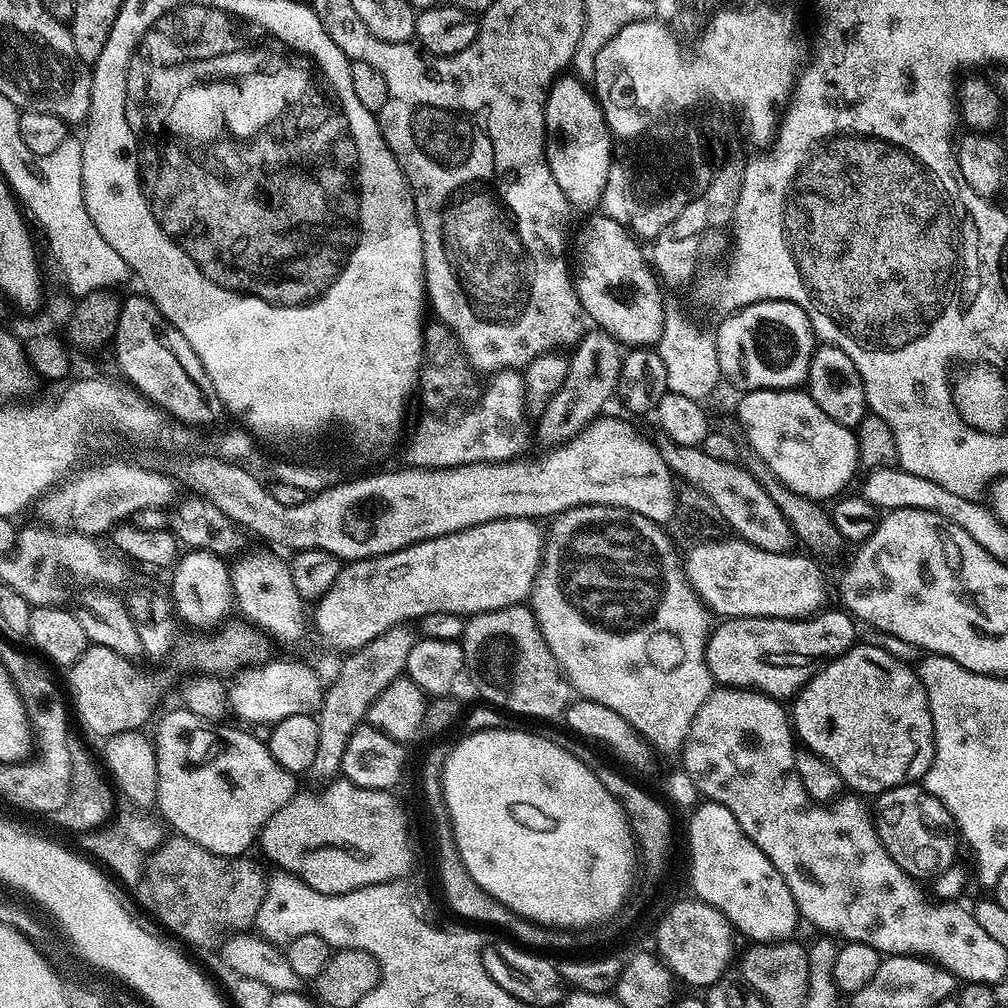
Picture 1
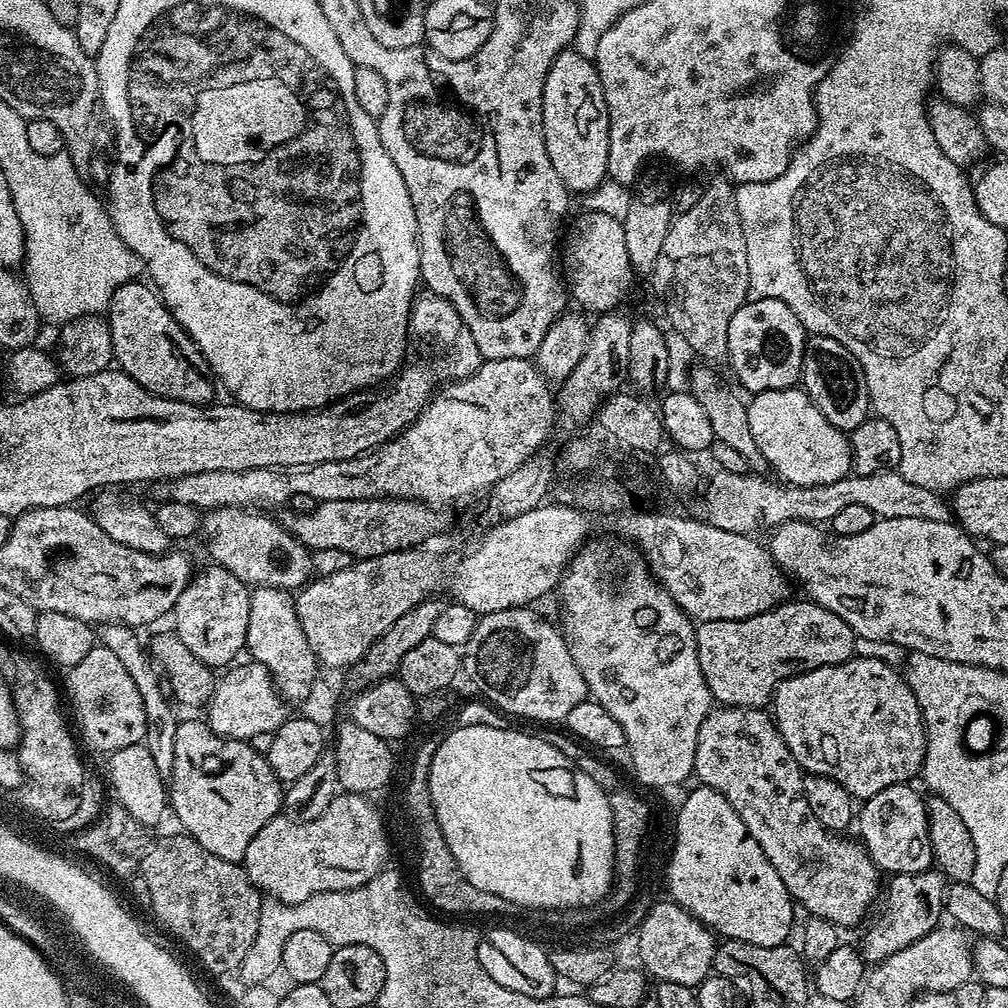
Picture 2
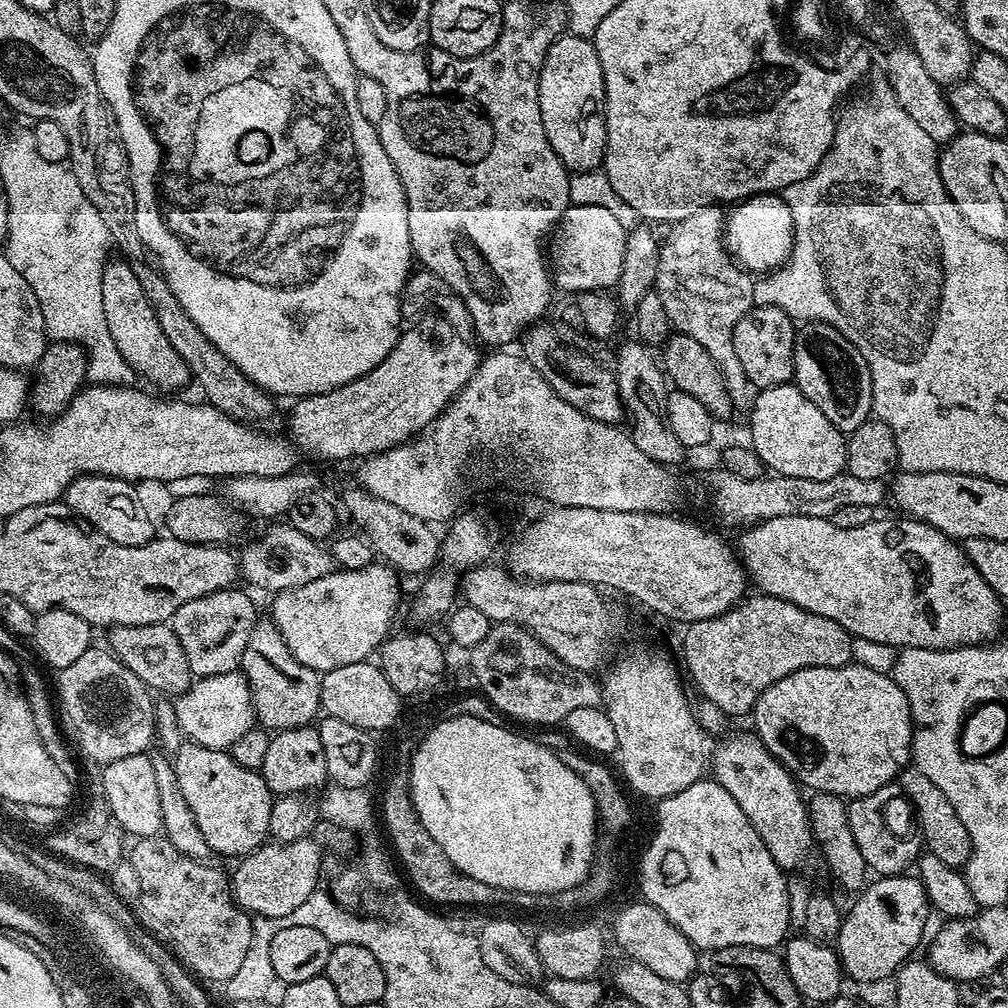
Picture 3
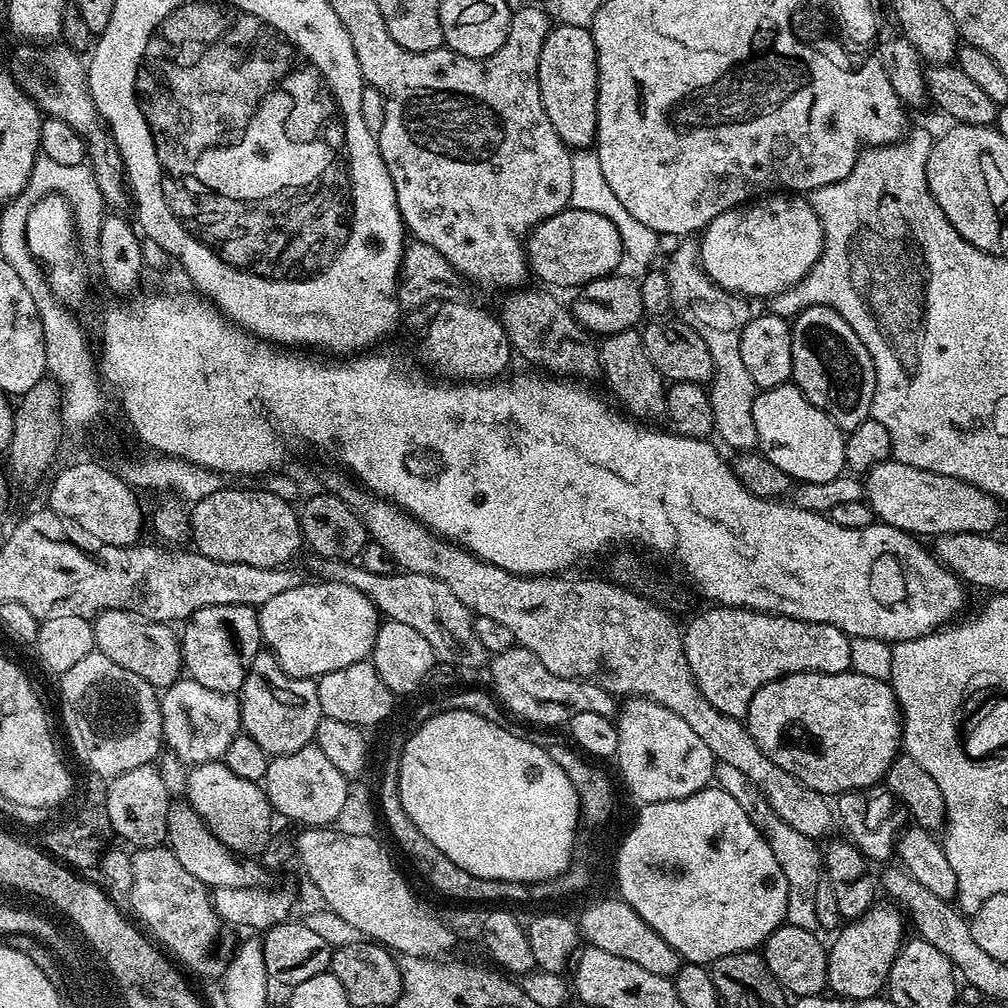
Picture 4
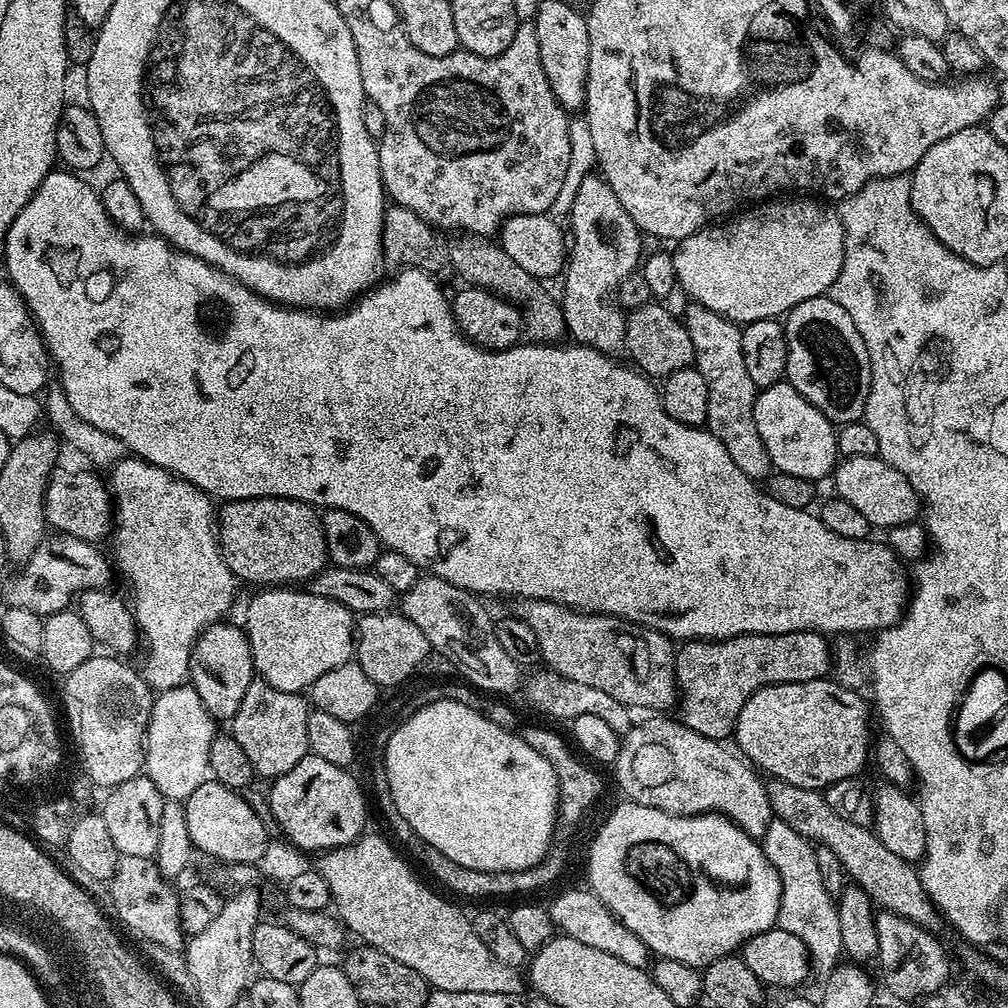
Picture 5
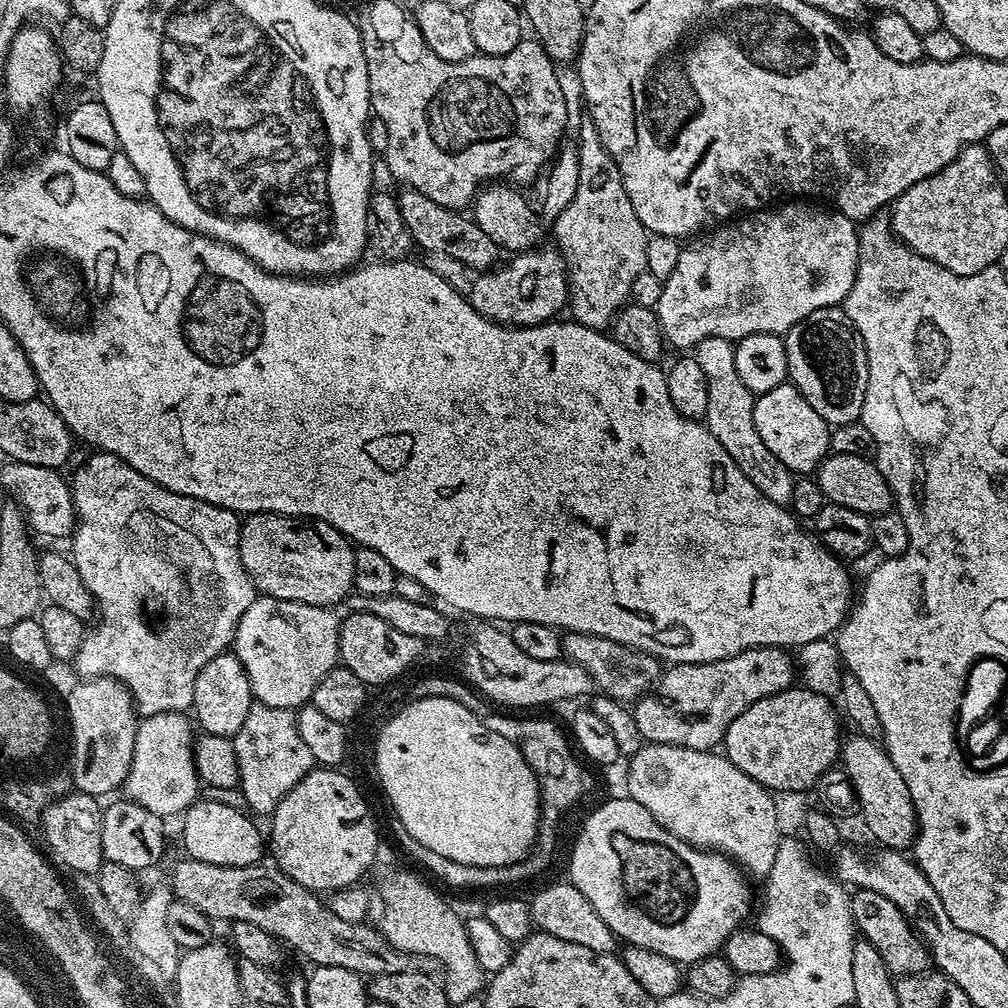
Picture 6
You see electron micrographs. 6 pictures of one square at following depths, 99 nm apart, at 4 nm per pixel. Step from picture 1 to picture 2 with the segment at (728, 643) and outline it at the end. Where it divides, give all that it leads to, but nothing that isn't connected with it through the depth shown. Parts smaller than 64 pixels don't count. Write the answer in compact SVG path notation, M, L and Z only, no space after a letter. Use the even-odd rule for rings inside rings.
M789 599L745 620L705 620L695 625L702 678L717 705L763 709L776 687L791 676L852 659L856 632L811 599Z

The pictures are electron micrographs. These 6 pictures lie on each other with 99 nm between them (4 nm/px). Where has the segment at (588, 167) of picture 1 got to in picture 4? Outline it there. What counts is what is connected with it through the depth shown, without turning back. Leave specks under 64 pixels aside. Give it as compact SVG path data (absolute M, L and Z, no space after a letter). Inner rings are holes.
M557 23L549 31L538 58L538 86L542 94L542 106L546 106L546 118L558 134L558 138L572 150L588 150L596 142L598 122L598 62L594 38L588 28Z

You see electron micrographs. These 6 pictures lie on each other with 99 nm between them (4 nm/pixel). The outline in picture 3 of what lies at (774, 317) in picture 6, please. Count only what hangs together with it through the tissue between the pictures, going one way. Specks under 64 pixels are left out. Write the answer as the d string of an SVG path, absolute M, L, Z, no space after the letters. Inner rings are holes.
M776 194L753 196L736 204L726 221L726 248L752 274L767 274L781 267L792 255L793 239L792 211Z

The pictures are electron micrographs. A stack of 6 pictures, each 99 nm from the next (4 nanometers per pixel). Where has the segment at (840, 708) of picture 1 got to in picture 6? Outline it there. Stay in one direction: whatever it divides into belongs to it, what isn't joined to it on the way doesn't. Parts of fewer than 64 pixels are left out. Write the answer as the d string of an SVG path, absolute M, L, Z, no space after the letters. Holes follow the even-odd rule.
M793 686L742 710L724 734L722 752L742 774L750 774L754 782L773 793L804 792L807 788L809 791L829 773L831 768L828 767L840 760L839 719L829 697L805 686Z

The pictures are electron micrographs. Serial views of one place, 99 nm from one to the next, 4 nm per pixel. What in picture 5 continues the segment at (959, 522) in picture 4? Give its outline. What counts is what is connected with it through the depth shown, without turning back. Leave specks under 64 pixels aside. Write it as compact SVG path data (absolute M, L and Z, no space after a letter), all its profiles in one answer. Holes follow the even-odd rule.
M863 456L857 460L844 458L835 469L836 488L839 499L848 500L850 506L858 506L861 514L866 514L866 522L870 526L884 524L911 524L922 512L922 501L918 493L912 491L902 473L889 468L885 460Z

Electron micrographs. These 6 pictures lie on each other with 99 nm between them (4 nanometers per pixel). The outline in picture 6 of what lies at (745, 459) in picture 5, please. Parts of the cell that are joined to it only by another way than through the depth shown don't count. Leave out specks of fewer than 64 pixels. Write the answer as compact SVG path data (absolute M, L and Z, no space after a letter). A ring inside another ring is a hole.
M706 338L701 344L697 344L694 349L694 355L698 366L706 373L706 382L710 386L710 403L706 406L704 420L708 428L722 442L722 447L726 449L726 454L734 458L738 470L770 498L770 502L775 504L791 505L792 495L796 480L794 474L770 450L766 447L766 442L758 435L758 430L754 430L754 406L756 405L756 396L746 390L742 378L738 378L738 370L734 370L734 354L736 353L735 343L731 340L722 338Z

